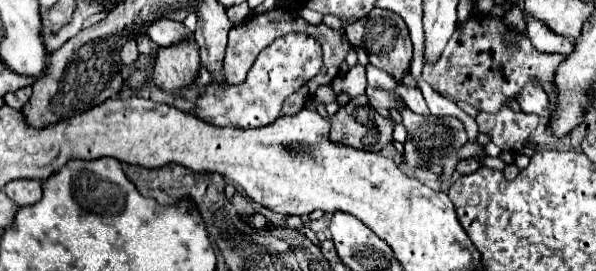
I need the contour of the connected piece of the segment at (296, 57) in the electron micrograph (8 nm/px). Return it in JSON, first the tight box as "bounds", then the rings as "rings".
{"bounds":[196,34,322,128],"rings":[[[286,34],[274,40],[266,50],[260,52],[248,78],[240,86],[206,86],[204,94],[196,100],[196,116],[214,126],[234,128],[260,128],[268,126],[282,116],[282,102],[314,78],[322,68],[322,48],[308,34]]]}

